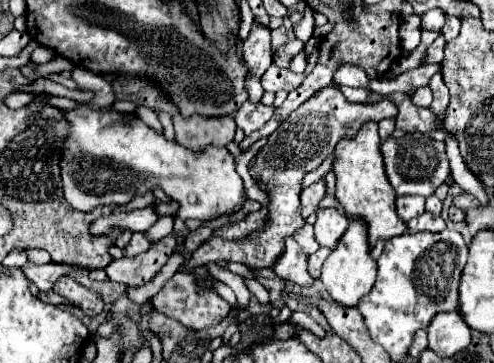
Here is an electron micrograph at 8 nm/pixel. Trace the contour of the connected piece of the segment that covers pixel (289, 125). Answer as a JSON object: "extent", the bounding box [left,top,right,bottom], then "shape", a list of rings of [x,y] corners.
{"extent":[177,85,397,273],"shape":[[[329,85],[325,89],[319,89],[311,99],[307,99],[297,111],[293,111],[275,133],[271,133],[267,145],[259,151],[255,161],[255,171],[259,177],[267,183],[265,193],[269,195],[269,227],[261,231],[261,235],[255,235],[253,241],[225,241],[225,239],[207,239],[187,263],[181,263],[177,271],[187,273],[189,269],[203,267],[207,263],[215,261],[237,261],[243,263],[249,269],[263,269],[273,267],[275,259],[283,255],[283,243],[285,237],[295,235],[303,225],[301,217],[301,205],[299,205],[299,193],[301,193],[301,181],[305,173],[317,169],[337,147],[337,143],[345,137],[351,137],[351,127],[347,125],[363,125],[367,121],[381,121],[387,117],[395,117],[397,107],[389,99],[384,99],[372,105],[357,105],[349,103],[343,93]]]}

